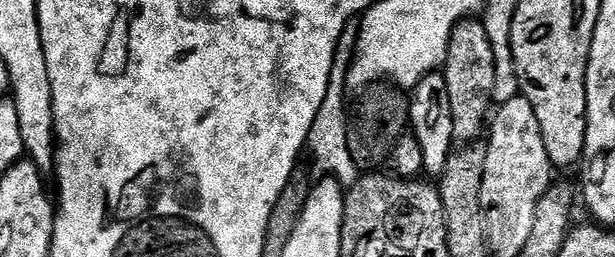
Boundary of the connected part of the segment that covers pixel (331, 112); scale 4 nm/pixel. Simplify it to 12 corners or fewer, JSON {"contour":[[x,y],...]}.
{"contour":[[359,22],[342,29],[326,101],[310,125],[312,163],[351,185],[358,170],[347,145],[348,67]]}

